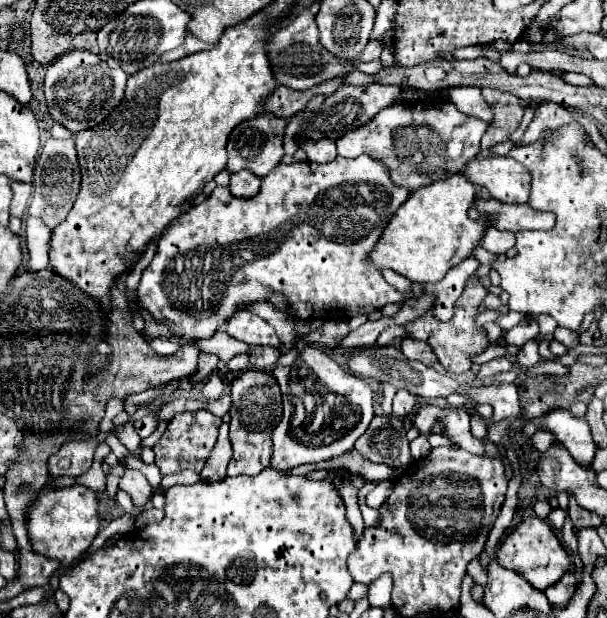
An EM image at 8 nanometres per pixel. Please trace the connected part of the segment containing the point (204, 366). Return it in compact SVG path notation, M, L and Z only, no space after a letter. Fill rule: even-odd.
M200 352L198 374L192 376L192 382L202 382L208 374L212 374L212 370L216 368L216 364L218 364L218 356L214 356L214 354L206 354L206 352Z

